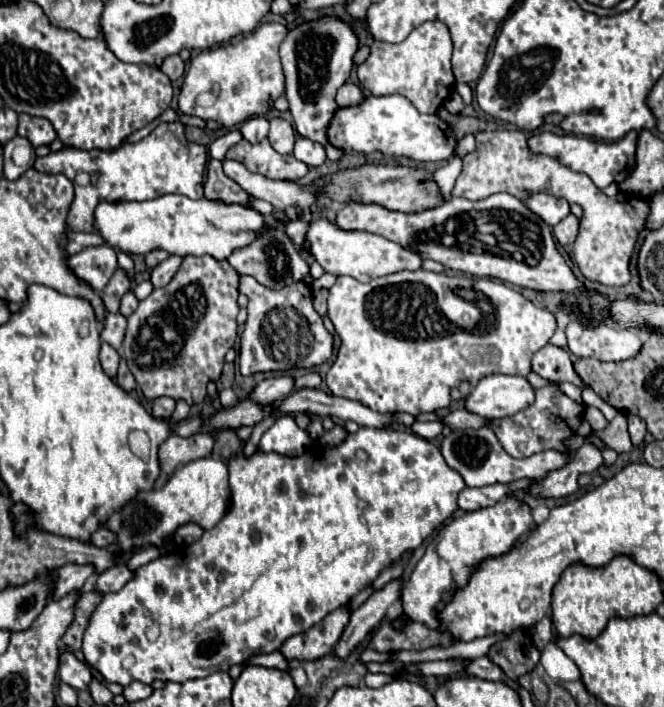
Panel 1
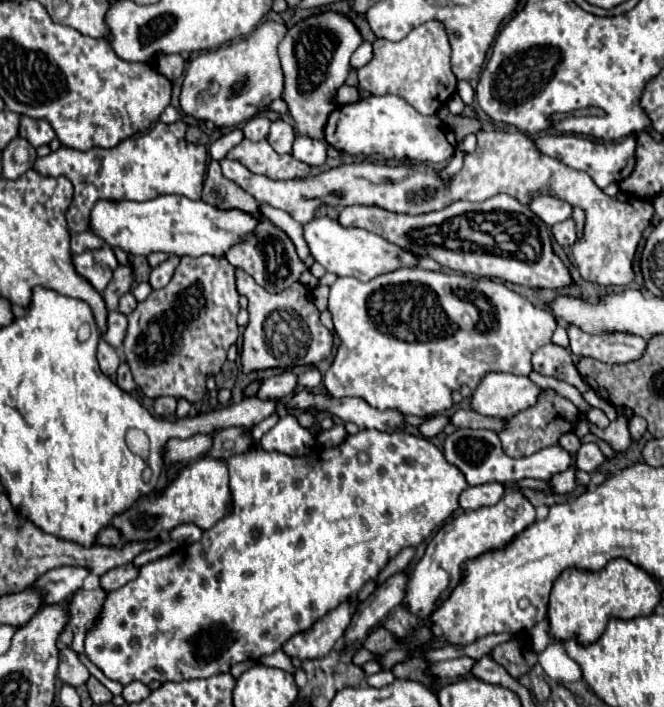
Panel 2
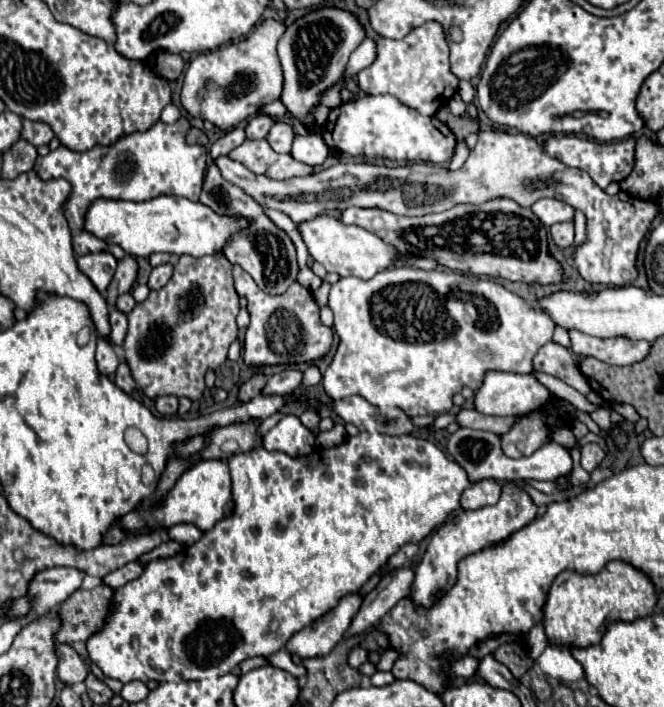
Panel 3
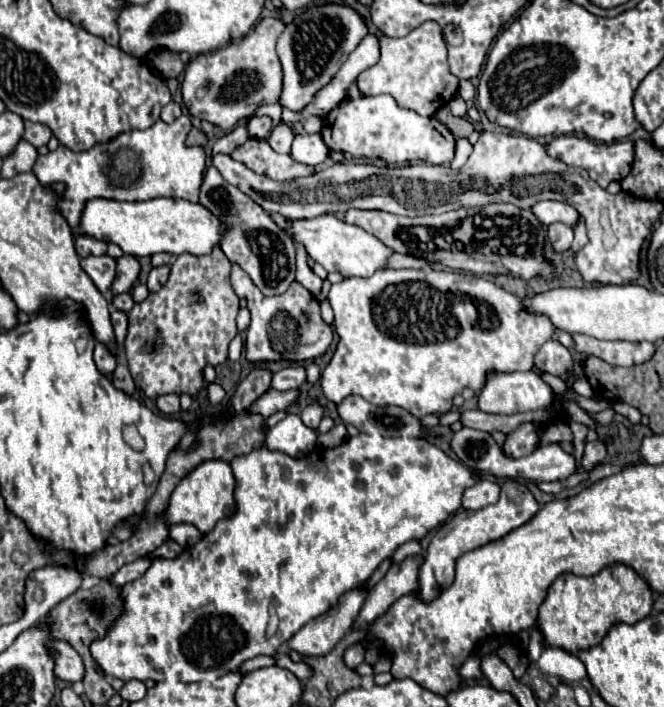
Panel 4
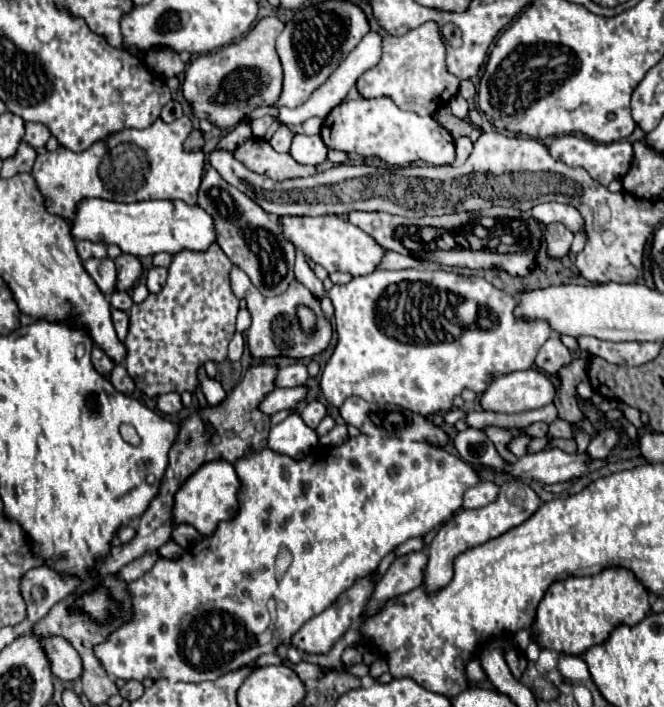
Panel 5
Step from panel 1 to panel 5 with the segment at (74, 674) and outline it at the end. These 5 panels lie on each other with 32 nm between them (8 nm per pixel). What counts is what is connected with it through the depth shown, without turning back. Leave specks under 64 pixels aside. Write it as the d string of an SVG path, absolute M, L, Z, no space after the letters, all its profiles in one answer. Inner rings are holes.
M48 636L42 642L44 654L50 662L50 672L62 680L78 680L82 672L82 660L72 644L62 636Z

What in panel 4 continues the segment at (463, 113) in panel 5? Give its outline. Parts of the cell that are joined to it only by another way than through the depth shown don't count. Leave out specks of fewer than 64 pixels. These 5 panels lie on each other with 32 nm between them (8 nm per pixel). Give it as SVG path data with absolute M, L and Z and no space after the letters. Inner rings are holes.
M456 94L452 100L450 100L450 110L452 110L452 114L454 116L460 116L460 118L464 118L466 116L466 110L468 110L468 104L462 100L462 96L460 94Z

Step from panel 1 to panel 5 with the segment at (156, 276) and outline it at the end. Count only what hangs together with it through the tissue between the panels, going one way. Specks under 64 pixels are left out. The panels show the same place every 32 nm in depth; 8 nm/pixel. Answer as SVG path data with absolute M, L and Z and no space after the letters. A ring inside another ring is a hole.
M152 268L148 272L148 278L146 278L146 286L150 292L160 292L160 288L166 284L166 276L168 276L168 270L166 268Z

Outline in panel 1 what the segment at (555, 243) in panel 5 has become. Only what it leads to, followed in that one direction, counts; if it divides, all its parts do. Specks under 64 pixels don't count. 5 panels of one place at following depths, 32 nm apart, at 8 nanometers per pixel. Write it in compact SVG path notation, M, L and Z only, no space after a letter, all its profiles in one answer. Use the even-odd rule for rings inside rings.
M574 214L566 216L562 222L558 222L552 232L556 234L556 240L562 244L562 246L570 246L574 244L576 236L578 236L578 218Z

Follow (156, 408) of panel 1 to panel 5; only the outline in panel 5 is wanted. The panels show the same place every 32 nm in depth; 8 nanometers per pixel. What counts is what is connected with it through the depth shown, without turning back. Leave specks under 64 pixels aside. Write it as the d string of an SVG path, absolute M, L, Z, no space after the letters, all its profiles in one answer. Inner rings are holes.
M170 392L170 394L162 394L158 398L158 408L160 412L164 414L176 414L182 410L182 400L180 400L180 394L176 392Z

